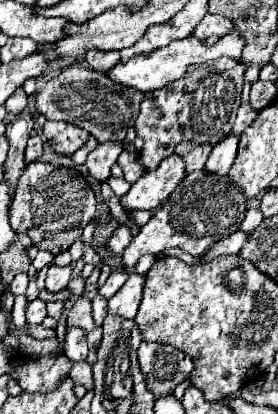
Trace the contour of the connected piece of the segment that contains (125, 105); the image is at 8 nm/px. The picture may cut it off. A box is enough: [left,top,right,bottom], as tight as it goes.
[36,65,144,143]

